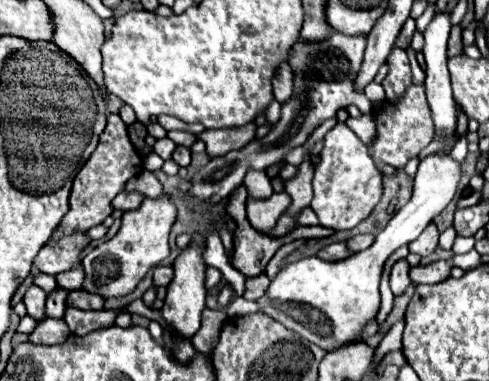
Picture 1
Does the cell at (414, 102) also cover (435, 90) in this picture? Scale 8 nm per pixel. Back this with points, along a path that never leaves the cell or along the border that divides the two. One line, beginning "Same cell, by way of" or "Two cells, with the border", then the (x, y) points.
Two cells, with the border (418, 157), (420, 152), (428, 146), (429, 141), (432, 141), (433, 138), (433, 120), (429, 111), (428, 101), (425, 99), (425, 83)

